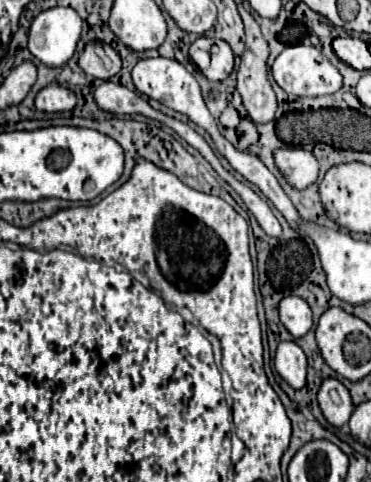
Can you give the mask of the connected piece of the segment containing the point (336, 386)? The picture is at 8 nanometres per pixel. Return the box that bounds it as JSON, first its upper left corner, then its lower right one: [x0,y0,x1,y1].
[318,377,354,427]

